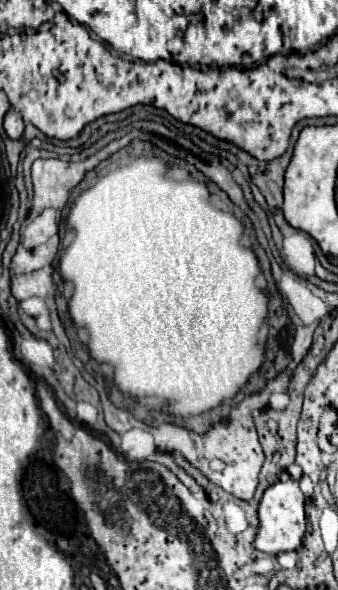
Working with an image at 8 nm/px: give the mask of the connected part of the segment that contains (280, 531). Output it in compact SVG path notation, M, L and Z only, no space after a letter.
M293 478L279 480L269 486L259 504L259 532L255 538L255 548L267 554L279 554L287 550L299 550L305 536L305 494L299 488L299 482Z

